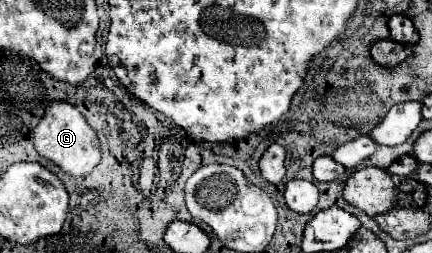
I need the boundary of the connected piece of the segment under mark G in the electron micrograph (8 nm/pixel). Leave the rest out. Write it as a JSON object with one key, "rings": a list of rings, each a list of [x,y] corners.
{"rings":[[[54,102],[46,108],[44,118],[34,128],[34,148],[42,158],[48,158],[70,176],[86,176],[100,162],[100,142],[84,116],[68,102]]]}

